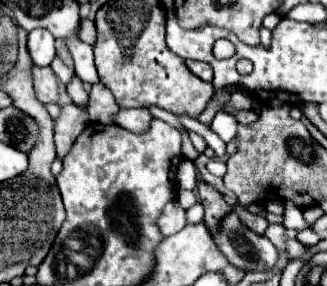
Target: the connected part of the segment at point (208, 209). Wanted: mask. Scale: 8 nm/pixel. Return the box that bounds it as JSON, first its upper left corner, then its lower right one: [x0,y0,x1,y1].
[197,180,231,234]

